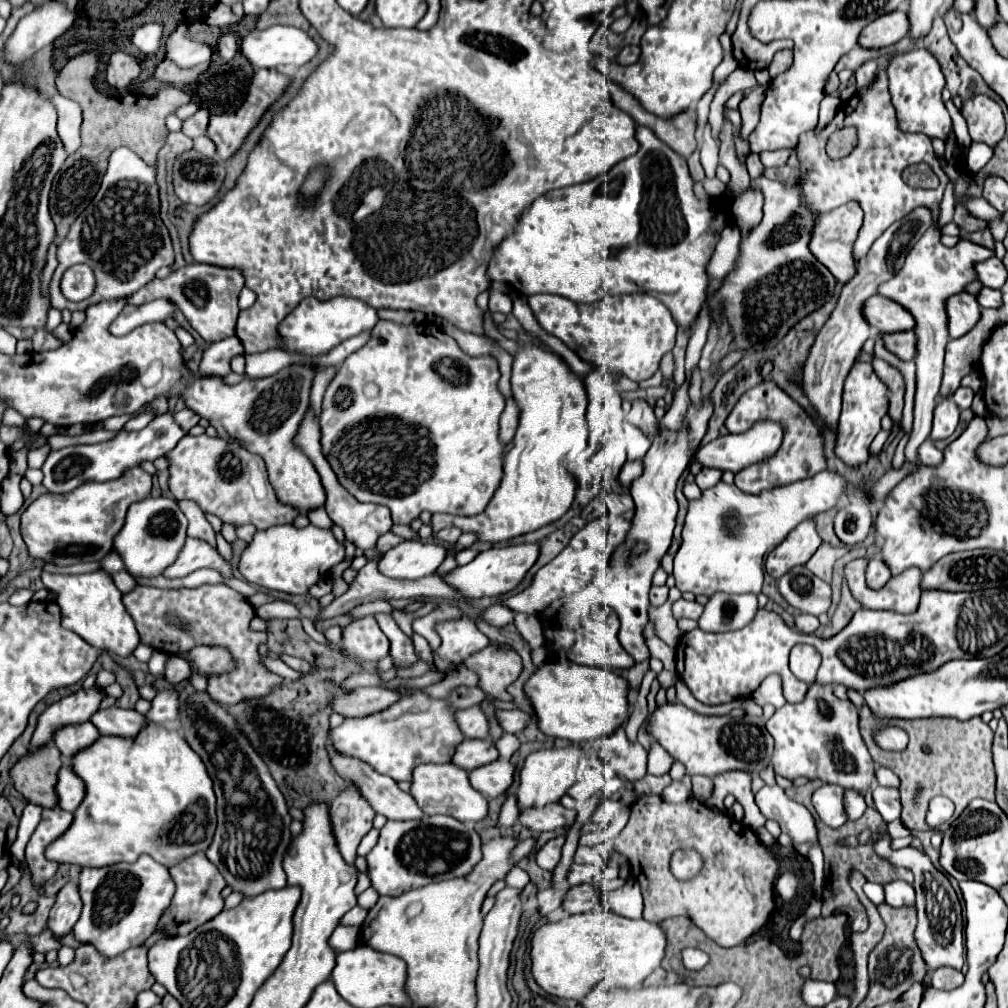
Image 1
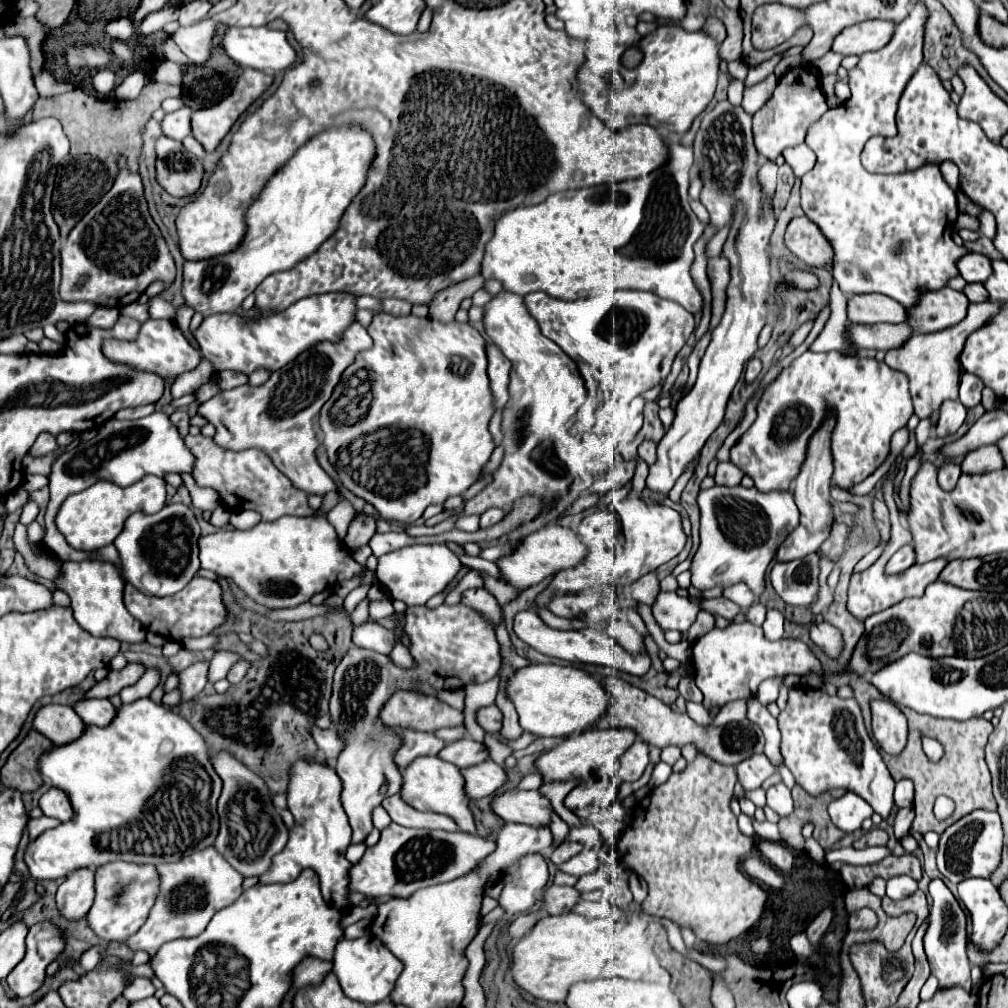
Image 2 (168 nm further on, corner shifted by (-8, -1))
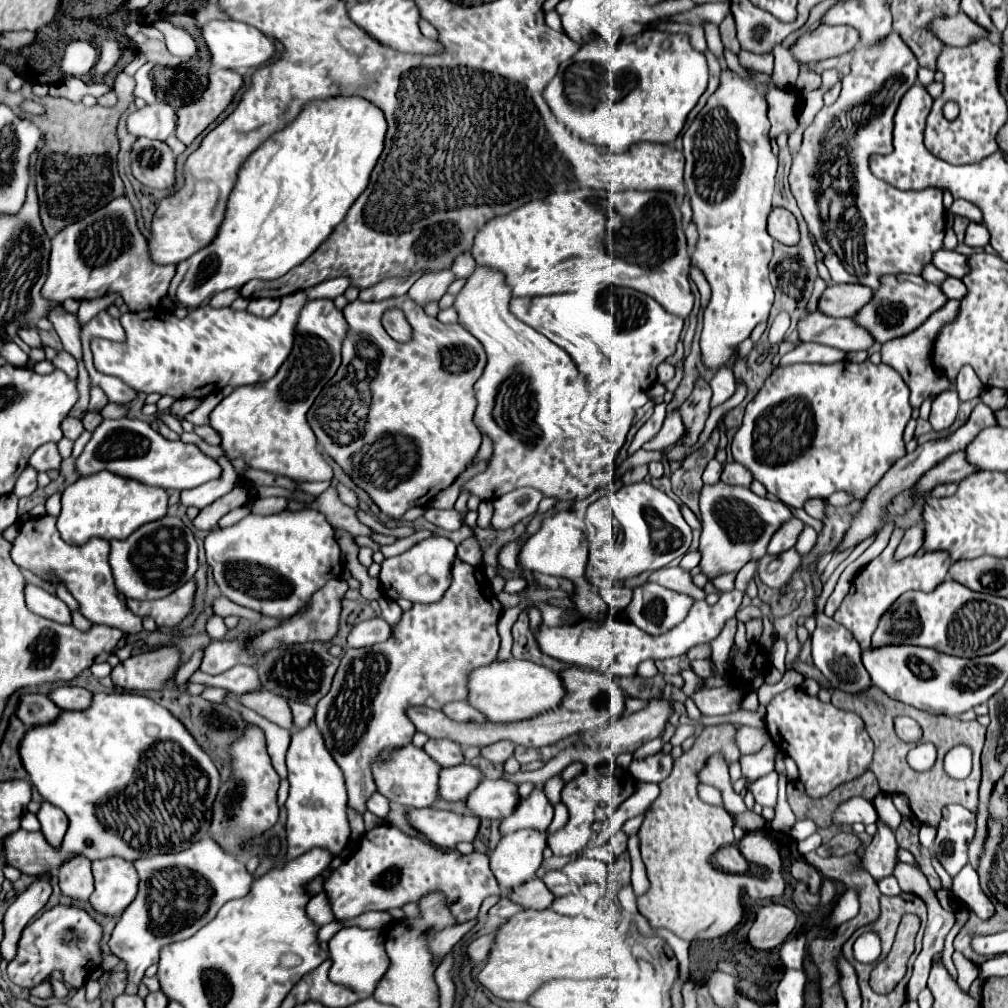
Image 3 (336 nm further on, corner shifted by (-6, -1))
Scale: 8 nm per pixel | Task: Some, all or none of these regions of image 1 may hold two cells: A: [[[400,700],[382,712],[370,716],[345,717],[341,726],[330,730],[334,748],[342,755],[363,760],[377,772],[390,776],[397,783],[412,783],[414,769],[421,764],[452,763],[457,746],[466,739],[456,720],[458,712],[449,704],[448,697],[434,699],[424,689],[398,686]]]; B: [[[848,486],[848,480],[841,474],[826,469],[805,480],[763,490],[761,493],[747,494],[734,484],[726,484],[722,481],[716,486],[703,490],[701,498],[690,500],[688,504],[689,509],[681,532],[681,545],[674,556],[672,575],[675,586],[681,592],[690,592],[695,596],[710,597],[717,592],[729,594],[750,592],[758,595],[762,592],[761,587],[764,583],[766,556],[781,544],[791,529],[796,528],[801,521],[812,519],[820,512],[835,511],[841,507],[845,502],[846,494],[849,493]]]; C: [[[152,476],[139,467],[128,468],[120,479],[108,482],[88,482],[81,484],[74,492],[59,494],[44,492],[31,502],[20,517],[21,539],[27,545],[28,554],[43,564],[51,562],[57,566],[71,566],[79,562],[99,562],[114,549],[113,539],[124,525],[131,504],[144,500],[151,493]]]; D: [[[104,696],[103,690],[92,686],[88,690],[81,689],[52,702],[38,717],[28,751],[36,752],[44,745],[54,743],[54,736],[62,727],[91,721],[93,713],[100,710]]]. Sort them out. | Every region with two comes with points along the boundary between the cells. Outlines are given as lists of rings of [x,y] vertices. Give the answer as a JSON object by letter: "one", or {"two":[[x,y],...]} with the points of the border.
{"A":"one","B":"one","C":"one","D":"one"}

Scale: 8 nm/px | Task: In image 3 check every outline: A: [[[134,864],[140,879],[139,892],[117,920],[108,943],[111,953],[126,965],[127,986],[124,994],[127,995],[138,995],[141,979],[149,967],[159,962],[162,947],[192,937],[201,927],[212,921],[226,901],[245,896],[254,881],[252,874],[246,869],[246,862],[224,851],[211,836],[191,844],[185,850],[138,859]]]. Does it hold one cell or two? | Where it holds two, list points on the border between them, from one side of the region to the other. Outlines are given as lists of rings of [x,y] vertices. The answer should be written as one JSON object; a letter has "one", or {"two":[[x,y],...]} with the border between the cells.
{"A":"one"}

